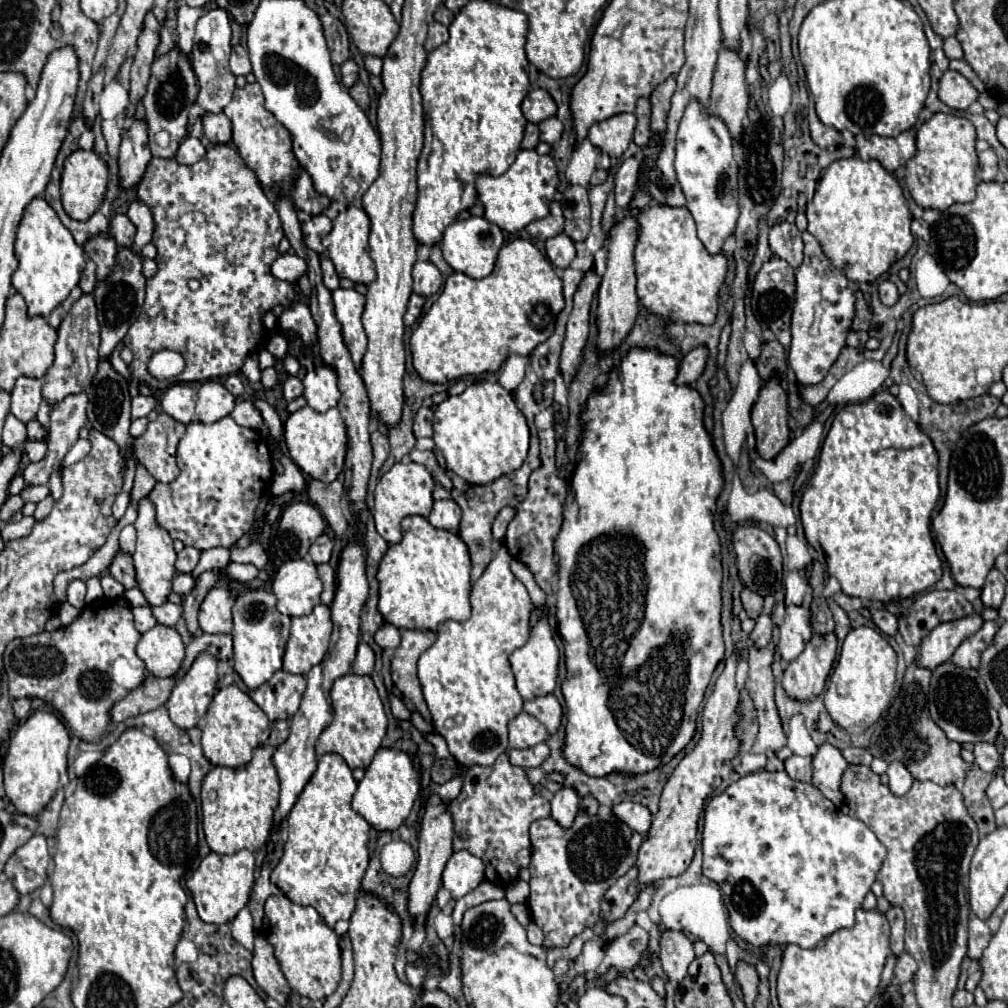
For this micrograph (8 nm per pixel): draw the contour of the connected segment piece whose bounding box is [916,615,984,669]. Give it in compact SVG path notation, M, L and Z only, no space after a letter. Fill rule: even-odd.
M968 615L962 617L960 621L948 621L948 623L940 623L932 633L928 633L928 637L924 637L924 641L920 643L918 649L918 657L916 663L920 667L928 667L934 669L936 665L948 661L952 657L952 653L958 649L958 645L972 637L980 627L984 625L982 615Z

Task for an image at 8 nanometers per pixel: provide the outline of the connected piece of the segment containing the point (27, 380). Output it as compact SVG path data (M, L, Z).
M20 377L12 391L10 411L24 423L36 417L38 407L42 403L42 379L36 377Z

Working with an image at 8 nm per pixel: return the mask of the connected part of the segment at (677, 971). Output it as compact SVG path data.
M664 931L660 939L660 963L664 973L672 983L680 983L686 973L688 965L694 961L694 945L692 941L680 931Z

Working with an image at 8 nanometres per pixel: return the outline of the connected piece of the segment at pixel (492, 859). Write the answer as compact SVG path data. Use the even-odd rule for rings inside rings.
M502 753L494 765L490 767L482 767L482 765L474 765L468 769L468 773L464 775L464 783L462 783L462 791L460 795L450 803L450 813L452 813L452 821L454 821L454 839L452 847L454 851L468 849L470 853L474 853L476 857L482 857L484 861L484 879L506 889L512 885L514 879L518 879L520 869L530 865L530 837L528 837L528 829L536 819L544 819L550 817L550 801L544 799L540 793L534 791L534 785L528 781L526 771L522 767L512 767L508 761L508 755ZM466 831L468 833L468 841L462 841L458 835Z

